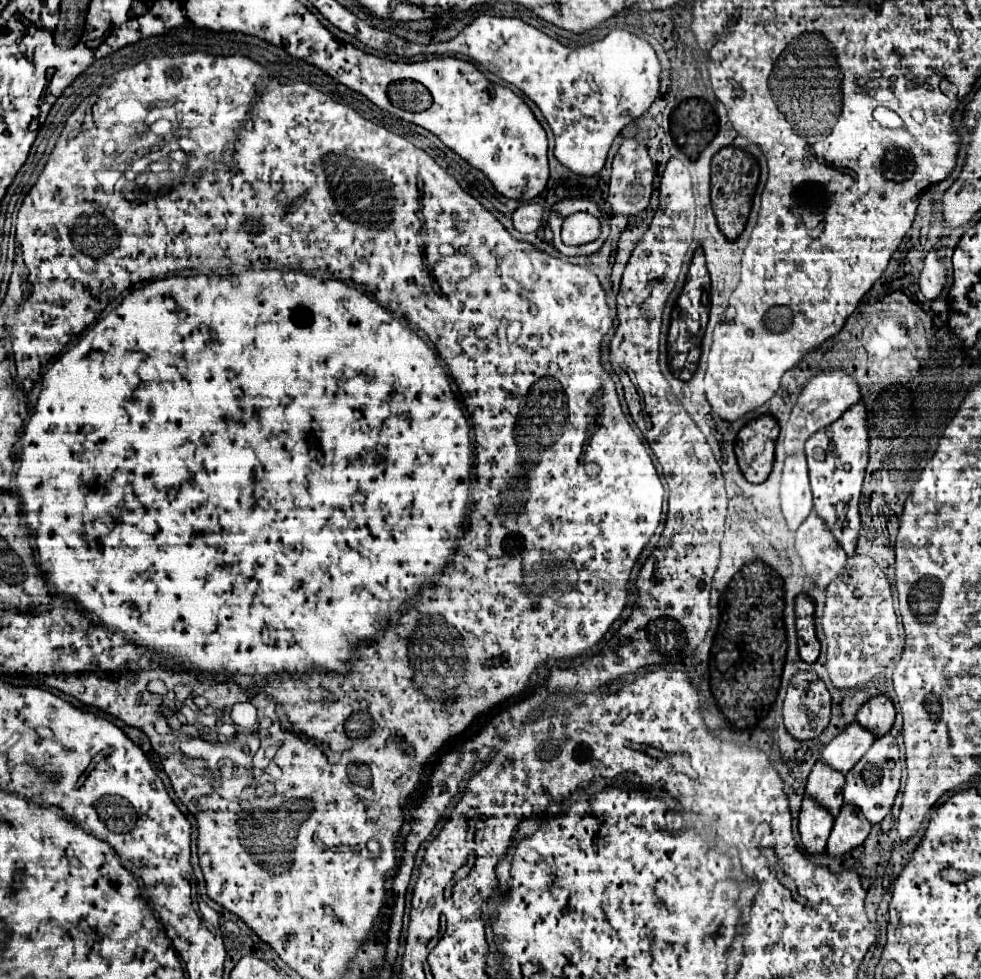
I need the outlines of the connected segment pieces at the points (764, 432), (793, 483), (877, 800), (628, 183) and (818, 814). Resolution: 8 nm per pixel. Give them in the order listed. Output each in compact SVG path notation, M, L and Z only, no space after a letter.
M773 417L749 421L737 435L737 463L749 483L763 483L773 467L773 449L779 435L779 425Z
M803 451L787 455L785 459L785 469L781 477L781 509L789 531L793 533L799 529L799 525L805 521L805 517L809 517L813 509L807 461Z
M891 733L877 739L871 749L857 761L857 765L845 775L845 789L843 789L843 801L857 805L861 813L871 821L879 823L893 807L895 795L899 791L901 781L901 763L899 763L899 747Z
M625 139L613 159L613 173L609 183L609 203L613 211L621 215L637 215L647 209L649 197L653 191L653 163L647 155L647 149L633 139Z
M805 795L799 813L799 835L803 849L809 855L825 853L831 829L833 829L833 817L821 805L817 805L817 801Z

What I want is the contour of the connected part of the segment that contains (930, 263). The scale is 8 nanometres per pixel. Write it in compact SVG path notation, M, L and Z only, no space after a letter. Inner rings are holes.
M929 251L925 257L925 267L923 267L921 277L919 277L919 285L921 285L923 295L927 299L935 299L943 289L945 277L947 277L947 270L944 263L935 251Z

